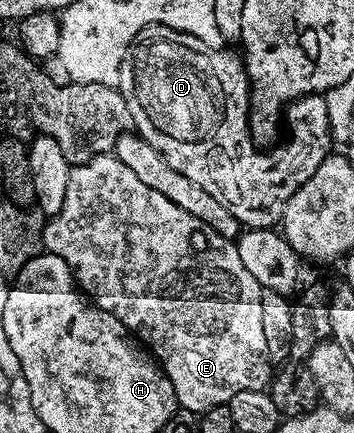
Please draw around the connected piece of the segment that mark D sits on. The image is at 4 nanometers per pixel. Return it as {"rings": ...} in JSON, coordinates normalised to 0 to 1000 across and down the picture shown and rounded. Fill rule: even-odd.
{"rings":[[[421,58],[387,76],[387,88],[364,106],[328,203],[342,208],[362,277],[387,314],[427,330],[427,339],[438,339],[506,404],[523,404],[540,423],[573,432],[585,450],[607,450],[607,460],[647,480],[684,522],[757,529],[791,513],[822,450],[833,450],[833,441],[856,432],[856,423],[867,423],[935,358],[938,344],[929,342],[944,342],[946,328],[924,270],[924,238],[907,219],[845,224],[816,236],[799,261],[799,289],[816,296],[816,319],[768,346],[771,363],[757,363],[749,356],[757,351],[703,309],[706,201],[692,143],[647,113],[655,111],[599,113],[551,90],[551,81],[494,72],[469,58]]]}

